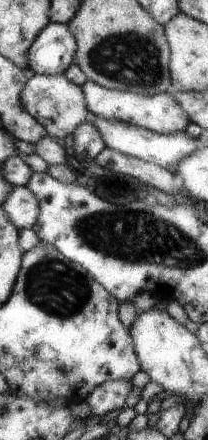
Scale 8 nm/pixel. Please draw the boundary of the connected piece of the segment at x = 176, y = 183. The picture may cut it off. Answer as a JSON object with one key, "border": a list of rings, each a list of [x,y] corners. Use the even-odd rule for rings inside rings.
{"border":[[[105,147],[94,160],[109,171],[135,177],[165,193],[181,193],[184,190],[184,181],[179,174],[171,173],[151,162],[119,153],[114,149]]]}

